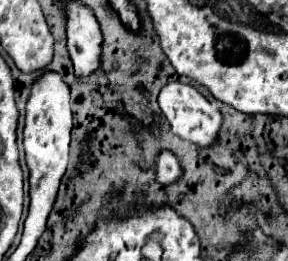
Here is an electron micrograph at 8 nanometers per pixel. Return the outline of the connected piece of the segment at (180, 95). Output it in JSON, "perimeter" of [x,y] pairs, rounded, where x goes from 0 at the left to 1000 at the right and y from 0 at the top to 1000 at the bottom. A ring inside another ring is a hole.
{"perimeter":[[[625,310],[569,326],[556,364],[549,364],[549,402],[556,402],[569,448],[583,456],[604,517],[632,525],[639,540],[674,548],[681,563],[708,563],[708,571],[757,548],[757,510],[764,510],[764,487],[771,487],[771,433],[750,410],[743,387],[722,387],[667,326],[646,326],[646,318],[625,318]]]}

